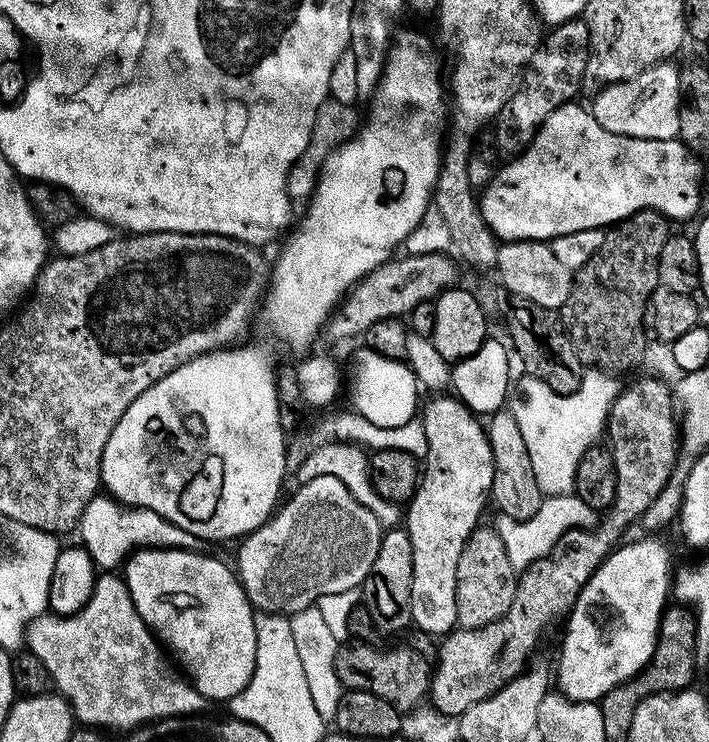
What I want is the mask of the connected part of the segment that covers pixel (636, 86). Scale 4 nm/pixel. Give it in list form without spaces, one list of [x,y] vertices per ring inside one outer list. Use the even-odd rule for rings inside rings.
[[[672,62],[655,64],[650,70],[642,70],[638,78],[611,84],[596,93],[590,100],[592,117],[610,130],[626,138],[643,140],[674,140],[679,137],[678,110],[680,109],[680,68]]]

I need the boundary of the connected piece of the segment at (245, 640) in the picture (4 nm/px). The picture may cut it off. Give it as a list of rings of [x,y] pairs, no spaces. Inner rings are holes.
[[[141,548],[128,556],[122,575],[138,614],[169,649],[176,651],[179,667],[205,701],[229,702],[254,674],[254,609],[235,571],[204,555],[203,551]]]

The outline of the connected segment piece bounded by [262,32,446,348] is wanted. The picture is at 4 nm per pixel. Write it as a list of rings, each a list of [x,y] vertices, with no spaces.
[[[404,32],[395,37],[394,43],[388,49],[388,61],[384,64],[384,72],[380,76],[380,85],[376,88],[371,97],[372,109],[368,116],[363,117],[362,123],[356,135],[350,137],[344,144],[340,144],[326,158],[322,166],[320,176],[316,180],[316,188],[312,191],[312,199],[307,201],[304,217],[300,220],[300,225],[289,234],[284,240],[284,245],[280,248],[280,253],[276,256],[276,264],[270,268],[270,283],[267,292],[264,293],[262,305],[262,316],[268,319],[268,324],[289,344],[292,348],[308,348],[316,340],[316,335],[321,335],[322,329],[327,325],[331,315],[336,311],[341,300],[348,295],[350,289],[358,283],[364,276],[370,275],[378,266],[382,266],[386,261],[393,259],[396,247],[398,249],[405,243],[411,231],[422,221],[422,216],[426,214],[428,208],[433,203],[438,174],[440,173],[440,162],[446,143],[446,84],[440,81],[440,64],[436,61],[436,56],[424,45],[424,40],[416,32]]]

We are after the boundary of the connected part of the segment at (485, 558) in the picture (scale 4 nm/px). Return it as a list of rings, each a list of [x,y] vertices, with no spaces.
[[[478,526],[470,534],[466,546],[462,550],[462,558],[458,558],[458,578],[456,579],[456,605],[458,614],[456,622],[462,628],[481,628],[506,614],[516,597],[517,569],[510,566],[510,560],[506,558],[506,548],[502,538],[496,532],[495,527]]]

